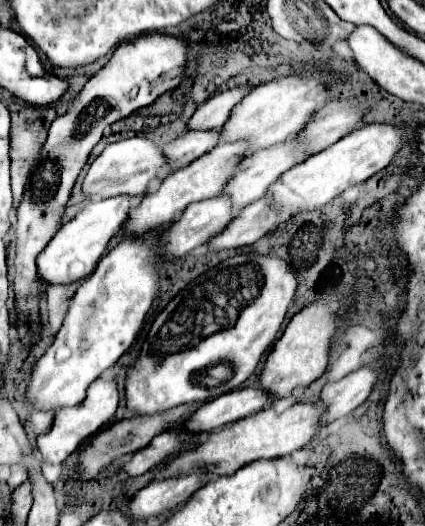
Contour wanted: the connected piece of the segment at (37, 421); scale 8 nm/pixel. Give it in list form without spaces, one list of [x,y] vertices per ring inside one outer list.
[[[34,411],[32,413],[32,417],[30,417],[32,431],[28,433],[28,439],[32,445],[36,443],[36,437],[40,433],[46,433],[52,427],[52,419],[54,419],[54,411]]]

